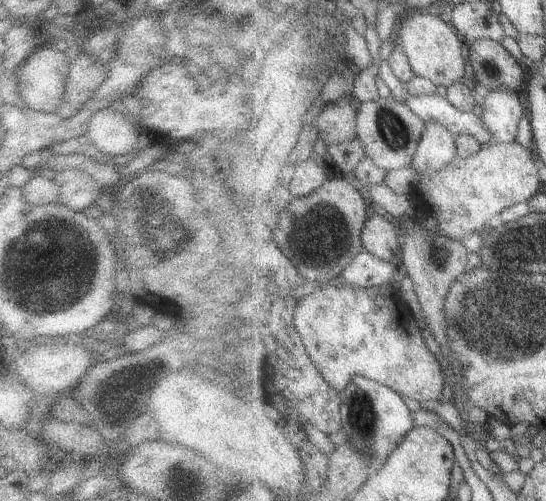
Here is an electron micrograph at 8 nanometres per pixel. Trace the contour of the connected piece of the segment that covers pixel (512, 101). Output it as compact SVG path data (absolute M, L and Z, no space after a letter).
M495 89L486 93L483 120L494 134L495 143L518 140L521 121L526 117L521 93L513 89Z

